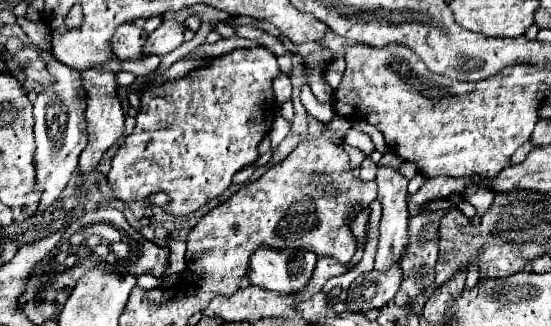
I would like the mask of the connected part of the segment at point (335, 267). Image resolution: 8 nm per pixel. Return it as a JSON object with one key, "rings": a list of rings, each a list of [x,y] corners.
{"rings":[[[330,256],[318,258],[310,282],[308,282],[302,290],[298,290],[298,292],[294,292],[294,294],[290,294],[290,296],[292,296],[296,302],[304,302],[306,298],[312,298],[314,294],[318,294],[318,292],[322,290],[322,286],[326,284],[328,278],[338,276],[338,274],[344,274],[348,268],[350,268],[350,264],[342,266],[340,262],[334,262],[334,258],[330,258]]]}

